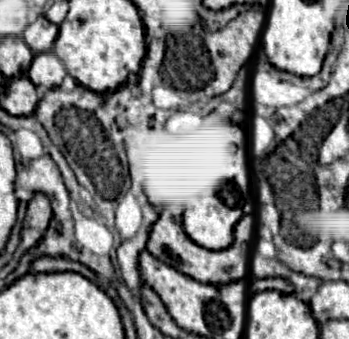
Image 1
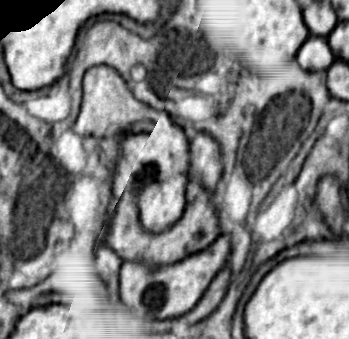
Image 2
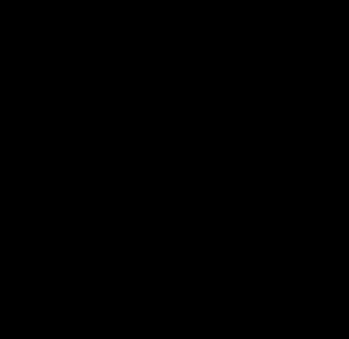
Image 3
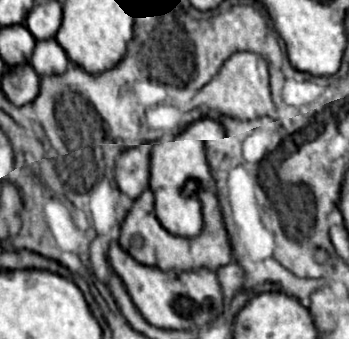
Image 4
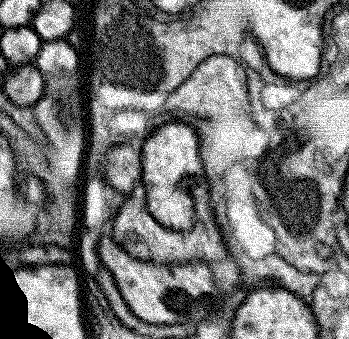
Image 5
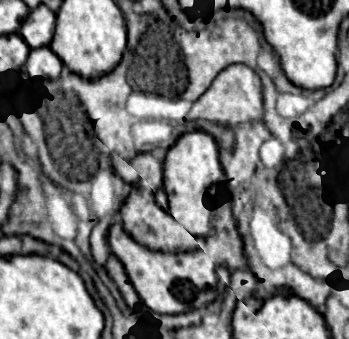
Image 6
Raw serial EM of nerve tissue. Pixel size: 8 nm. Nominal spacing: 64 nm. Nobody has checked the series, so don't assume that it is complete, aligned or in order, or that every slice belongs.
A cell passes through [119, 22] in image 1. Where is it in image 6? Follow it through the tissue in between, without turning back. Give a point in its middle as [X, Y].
[88, 35]

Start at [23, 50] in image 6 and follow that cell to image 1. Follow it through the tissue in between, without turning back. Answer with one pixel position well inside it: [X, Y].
[13, 58]

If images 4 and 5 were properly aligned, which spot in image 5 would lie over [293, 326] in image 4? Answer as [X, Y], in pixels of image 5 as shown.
[296, 323]

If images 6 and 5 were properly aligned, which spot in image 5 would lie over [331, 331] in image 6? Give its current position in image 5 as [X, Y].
[317, 322]

